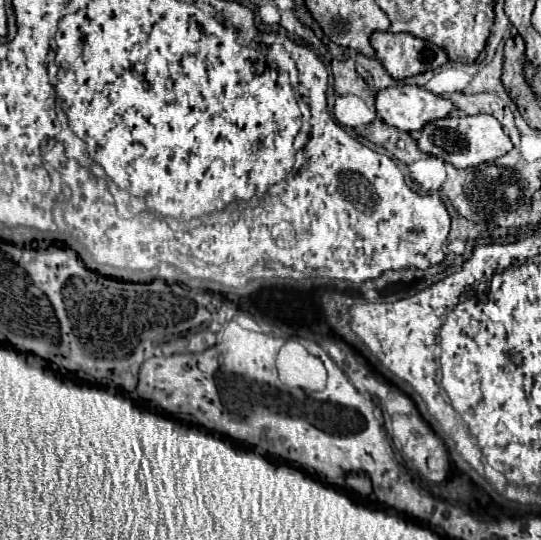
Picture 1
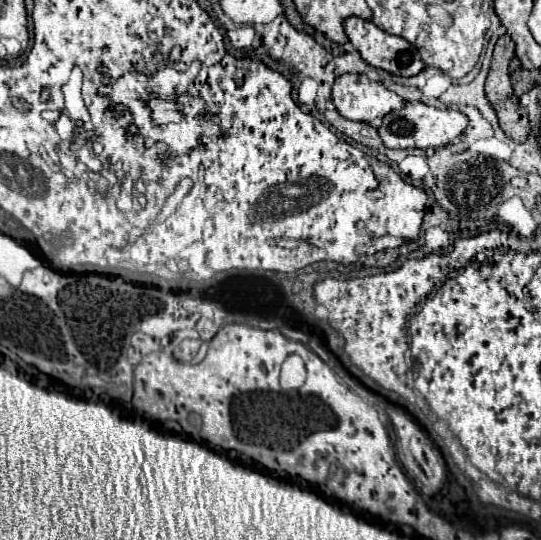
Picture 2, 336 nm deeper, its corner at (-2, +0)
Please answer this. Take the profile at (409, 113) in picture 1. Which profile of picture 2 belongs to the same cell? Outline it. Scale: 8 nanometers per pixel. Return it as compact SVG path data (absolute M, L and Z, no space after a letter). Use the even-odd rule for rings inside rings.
M347 73L333 85L333 103L351 121L373 121L401 109L405 99L389 91L383 83L369 81L367 75Z

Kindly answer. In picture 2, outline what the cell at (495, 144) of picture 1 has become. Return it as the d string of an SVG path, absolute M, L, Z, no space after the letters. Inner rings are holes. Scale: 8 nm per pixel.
M407 101L407 105L403 109L383 117L383 123L377 131L389 149L423 149L425 151L425 149L441 149L441 147L449 145L451 141L459 139L467 127L467 123L469 123L469 119L461 111L437 109L437 107L429 107L425 103Z

